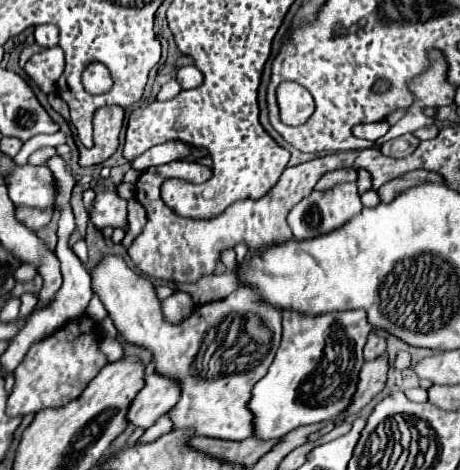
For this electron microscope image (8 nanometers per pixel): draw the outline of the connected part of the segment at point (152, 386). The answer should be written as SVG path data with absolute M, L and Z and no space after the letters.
M152 373L146 377L146 387L134 397L128 411L128 421L136 427L148 429L158 417L168 413L178 403L178 399L180 383L160 373Z

